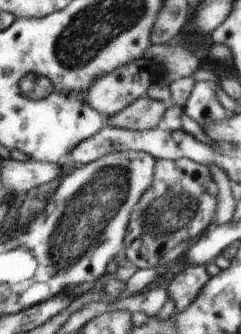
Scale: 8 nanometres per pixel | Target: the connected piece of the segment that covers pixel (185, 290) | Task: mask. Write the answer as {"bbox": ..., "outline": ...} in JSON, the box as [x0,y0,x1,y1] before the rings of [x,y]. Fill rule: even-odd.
{"bbox":[167,265,210,313],"outline":[[[190,265],[172,280],[167,294],[176,303],[176,313],[180,313],[194,302],[210,278],[206,266]]]}

